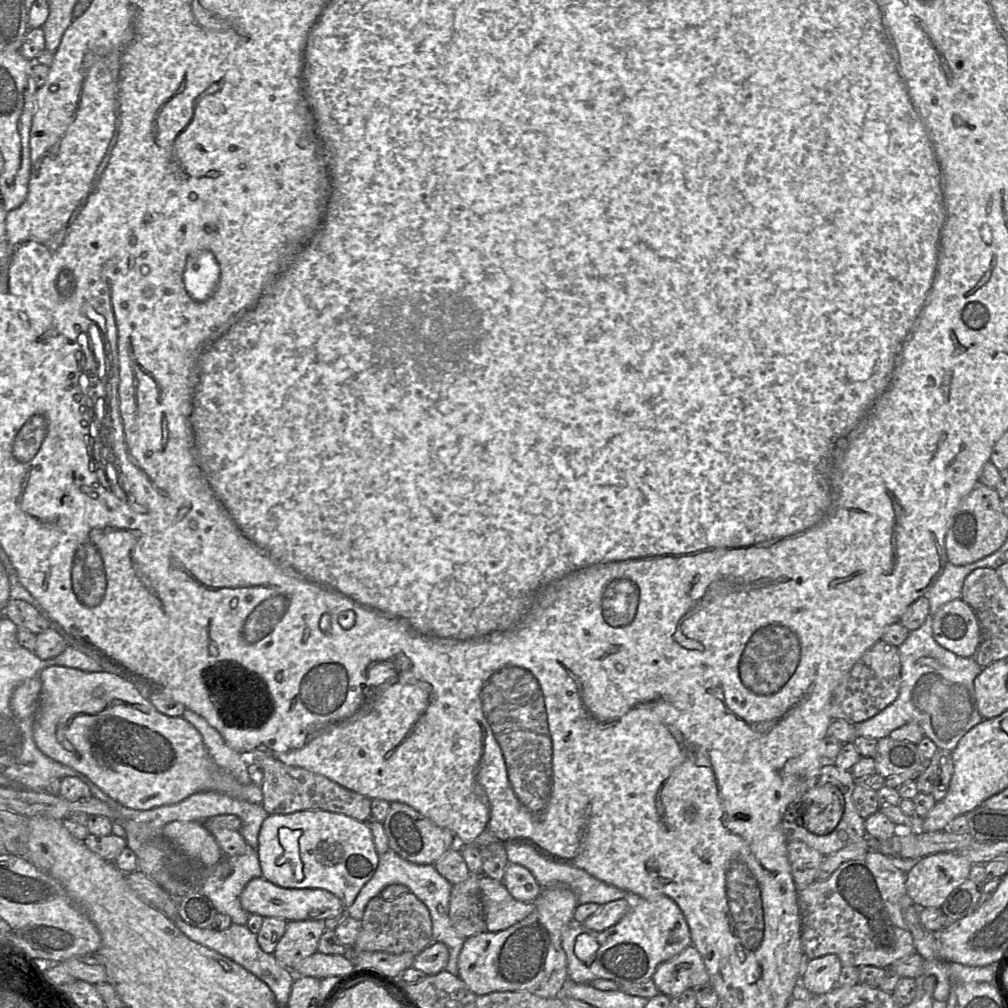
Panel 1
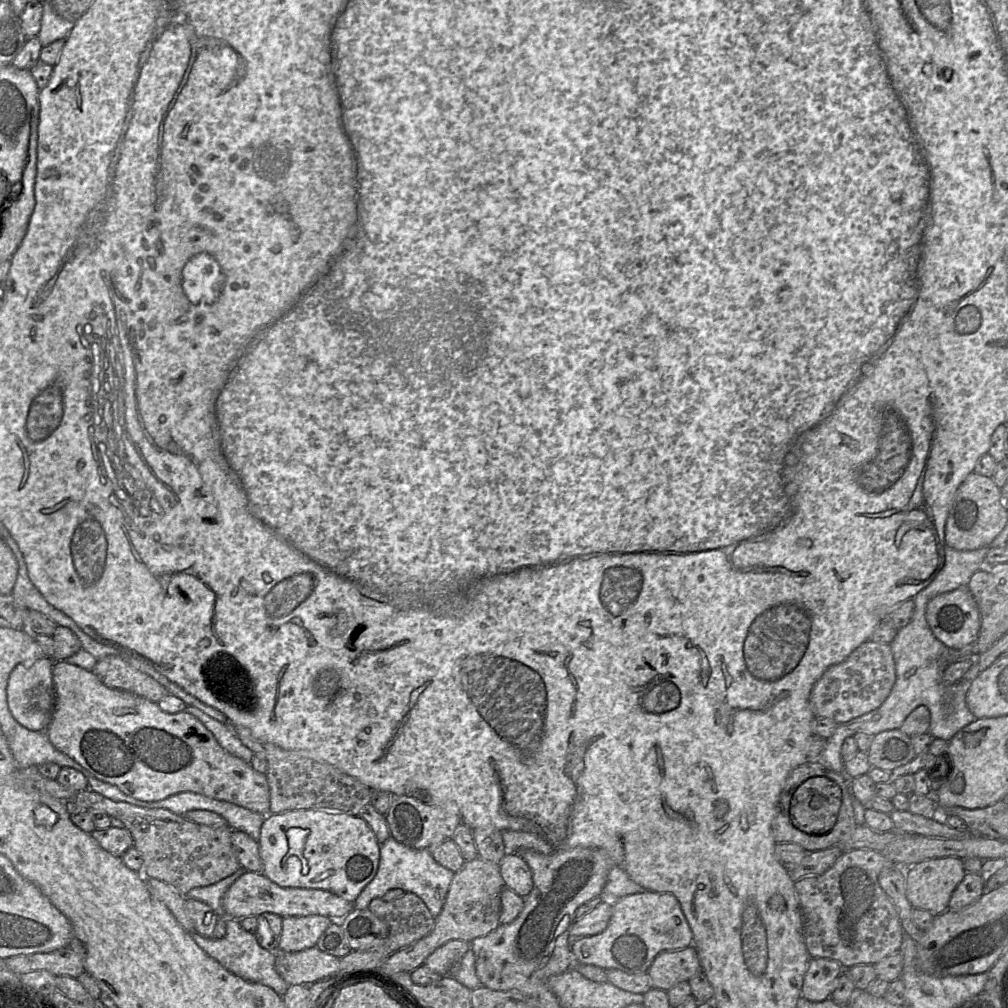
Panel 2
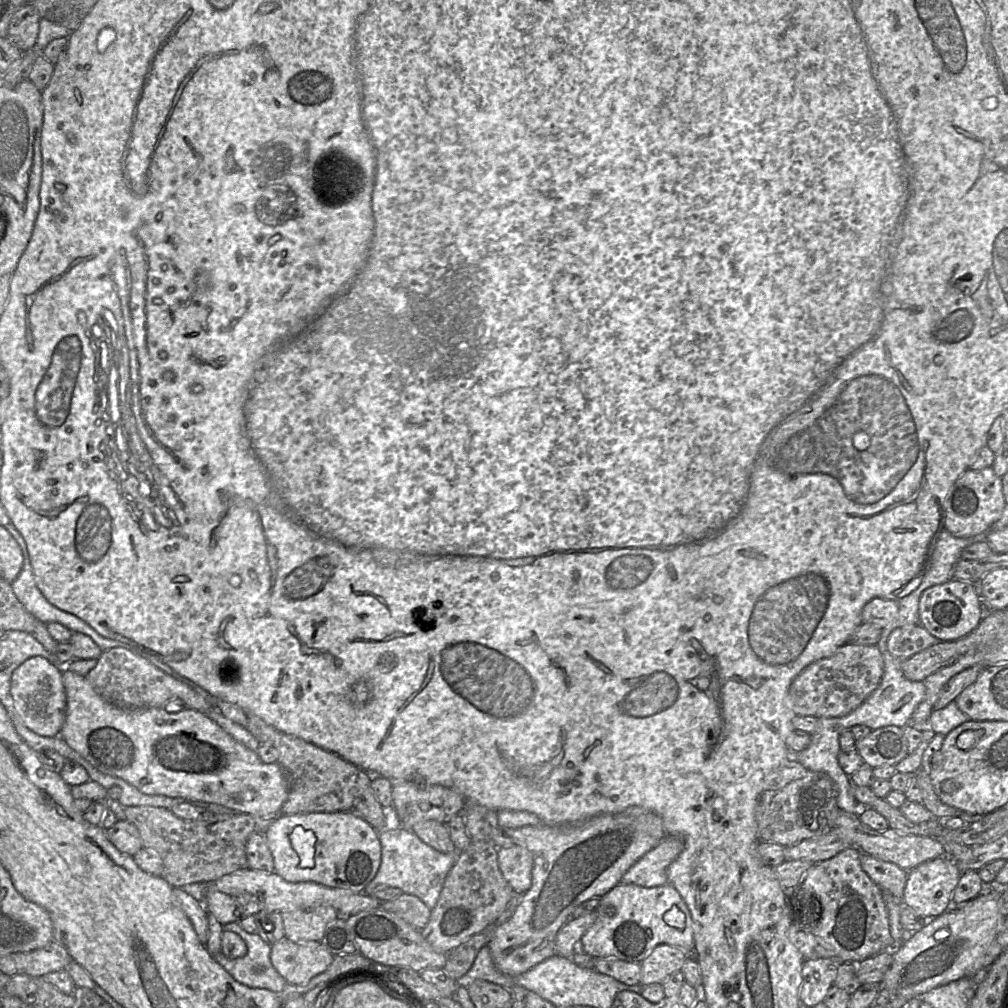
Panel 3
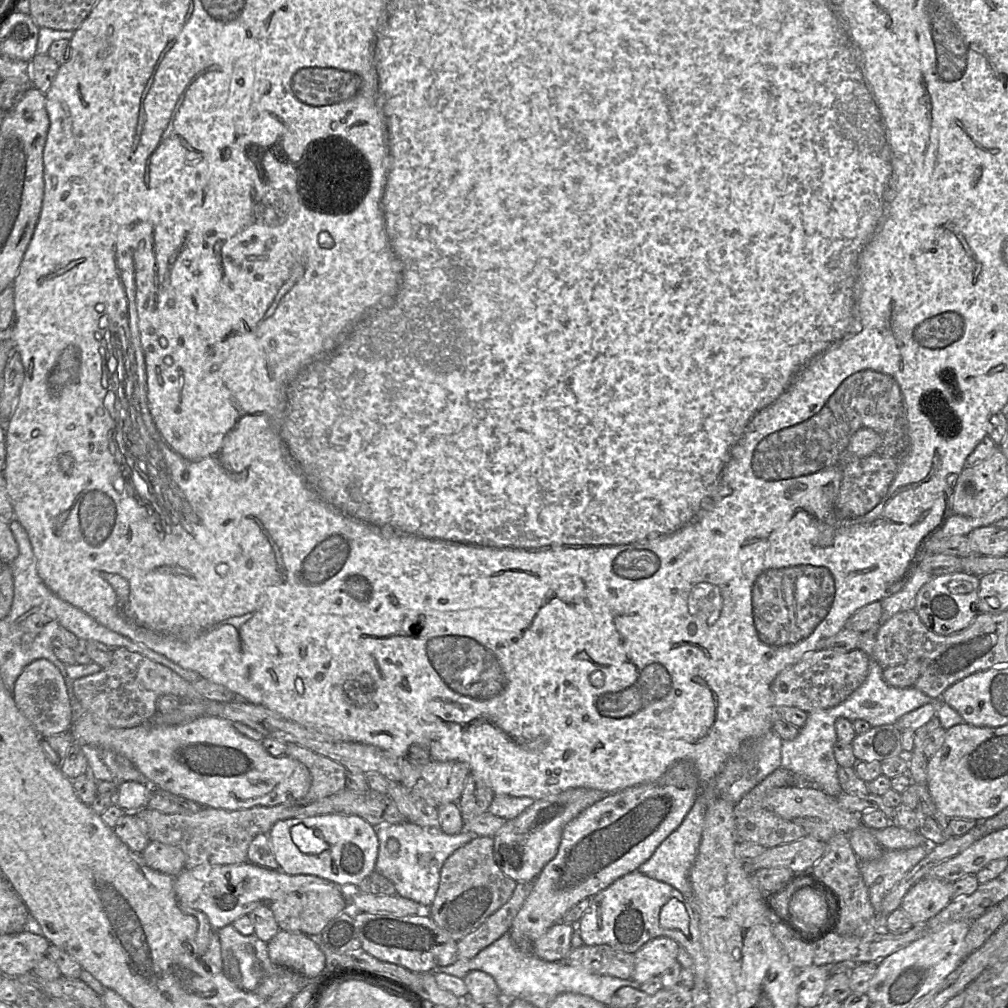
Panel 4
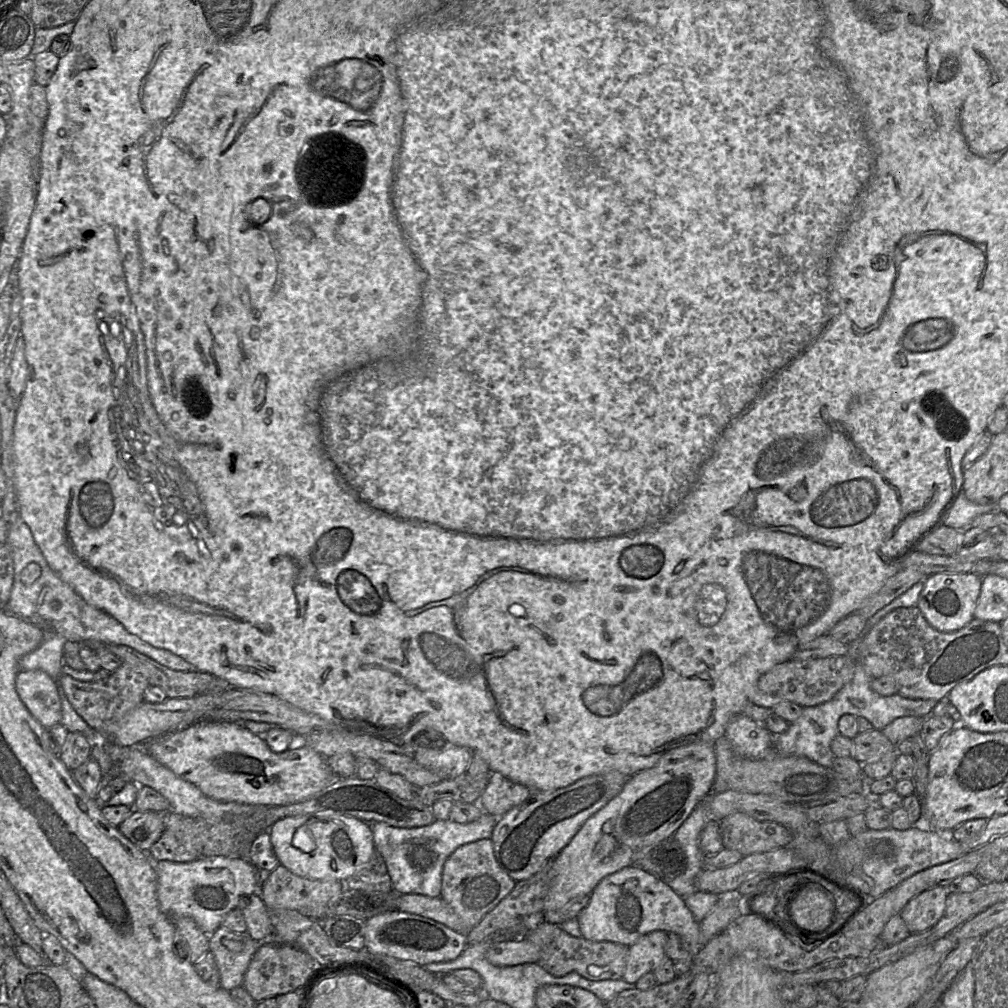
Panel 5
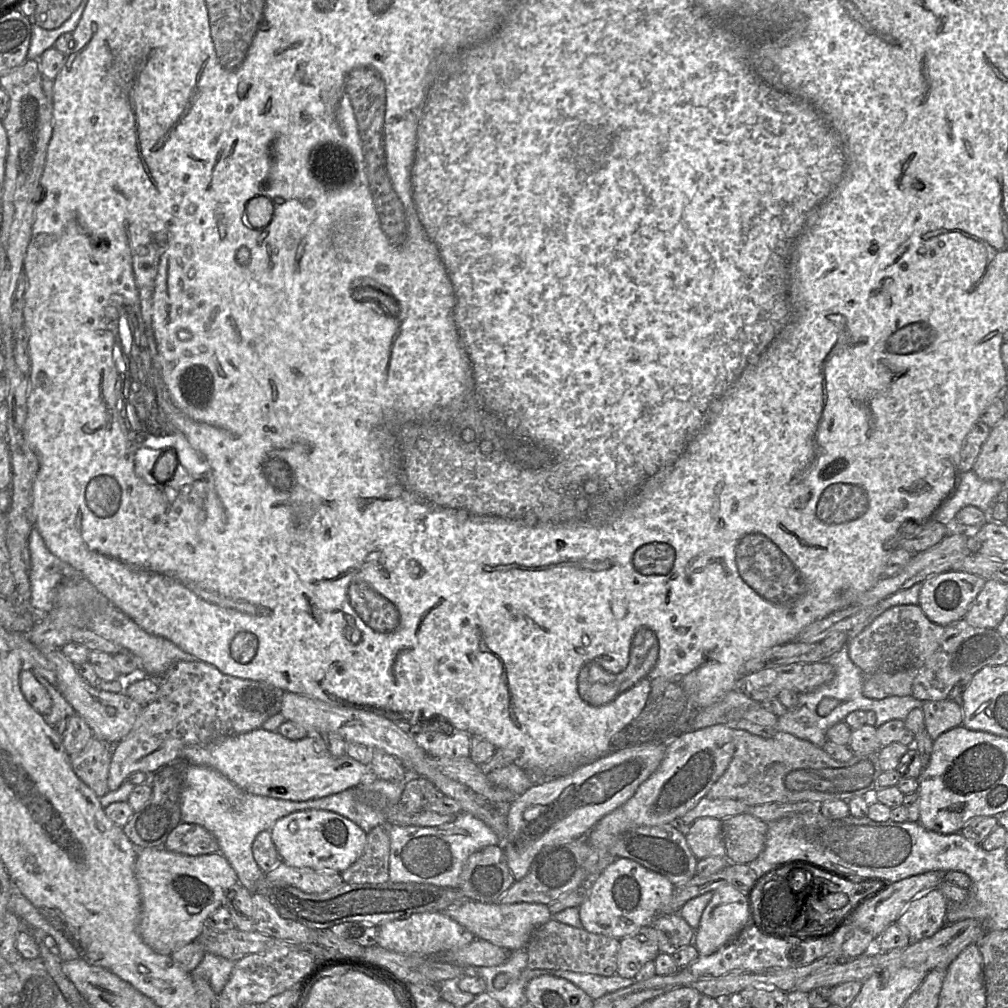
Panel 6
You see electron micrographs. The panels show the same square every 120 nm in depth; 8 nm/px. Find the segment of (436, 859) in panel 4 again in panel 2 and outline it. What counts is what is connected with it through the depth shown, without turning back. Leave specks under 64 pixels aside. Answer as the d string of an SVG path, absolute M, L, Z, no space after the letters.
M389 836L380 844L377 873L353 902L354 908L367 909L374 898L383 897L390 889L400 888L421 898L435 919L442 910L453 875L451 870L435 861L428 849L410 848Z

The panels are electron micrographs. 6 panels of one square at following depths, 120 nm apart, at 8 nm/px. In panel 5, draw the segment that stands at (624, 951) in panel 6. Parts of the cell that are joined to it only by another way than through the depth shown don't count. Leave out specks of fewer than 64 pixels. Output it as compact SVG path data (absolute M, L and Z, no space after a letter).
M662 930L652 931L641 936L629 946L626 969L623 980L635 984L640 977L648 972L653 972L663 962L667 932Z

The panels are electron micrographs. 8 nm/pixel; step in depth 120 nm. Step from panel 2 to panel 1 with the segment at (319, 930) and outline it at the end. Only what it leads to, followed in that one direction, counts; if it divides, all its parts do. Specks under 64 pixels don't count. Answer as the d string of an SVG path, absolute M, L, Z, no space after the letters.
M324 920L287 922L284 935L274 950L274 957L282 966L291 970L317 952L318 942L325 930Z

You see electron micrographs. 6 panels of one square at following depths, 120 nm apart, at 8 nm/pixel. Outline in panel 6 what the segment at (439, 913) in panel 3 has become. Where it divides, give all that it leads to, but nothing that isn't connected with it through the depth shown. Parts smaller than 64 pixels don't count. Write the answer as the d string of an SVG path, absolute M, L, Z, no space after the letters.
M490 845L469 856L458 889L472 901L490 904L498 902L515 881L502 847Z

